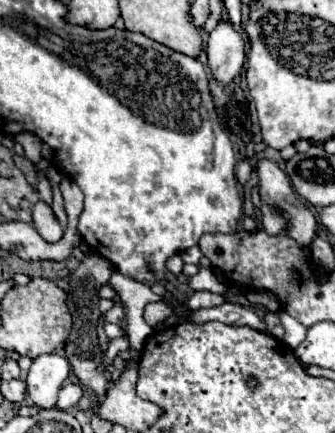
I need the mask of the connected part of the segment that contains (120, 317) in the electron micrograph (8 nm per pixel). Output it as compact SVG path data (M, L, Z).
M120 300L114 302L114 308L108 310L104 316L106 316L106 322L118 324L118 326L126 332L126 322L128 322L128 318L126 318L126 308L124 308L124 304L122 304Z

